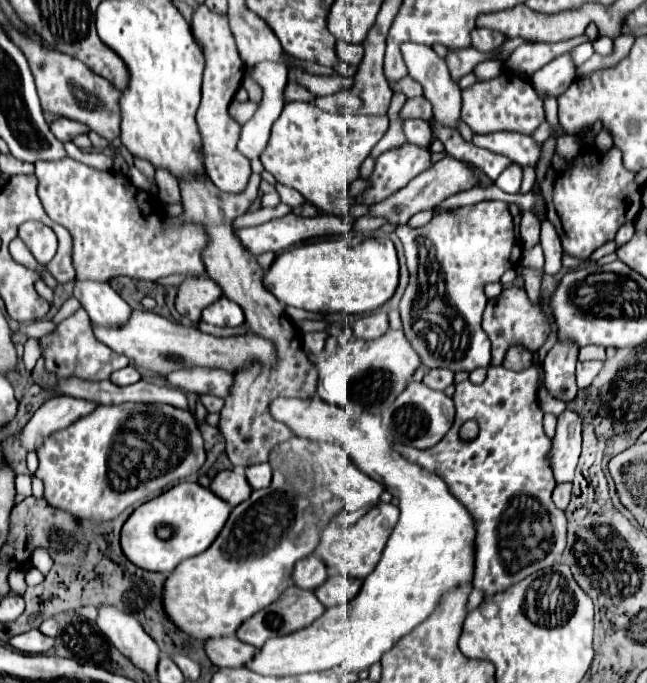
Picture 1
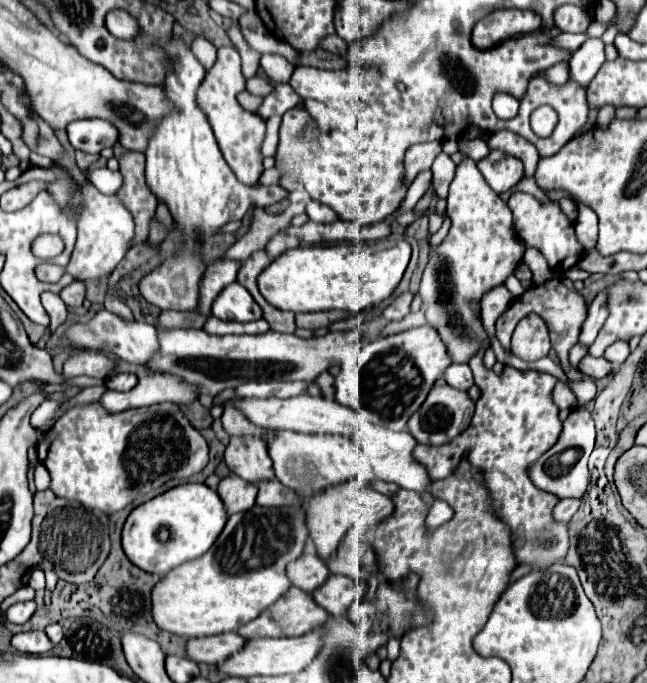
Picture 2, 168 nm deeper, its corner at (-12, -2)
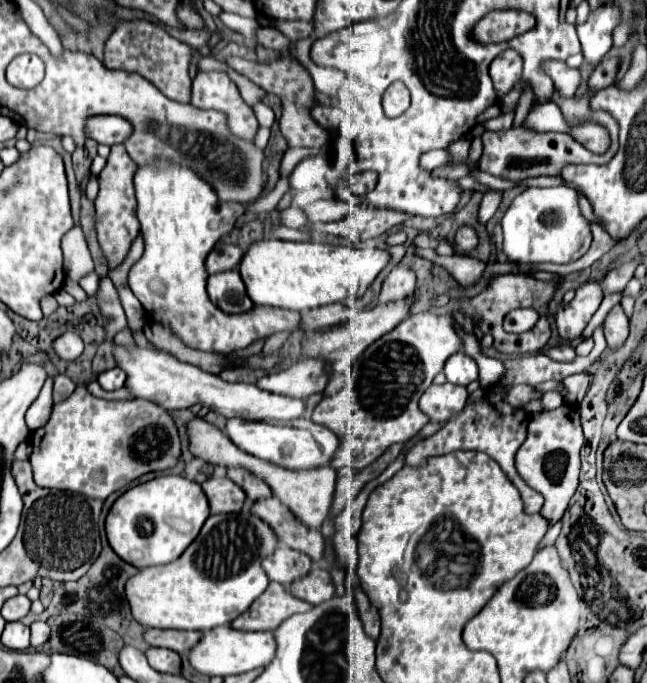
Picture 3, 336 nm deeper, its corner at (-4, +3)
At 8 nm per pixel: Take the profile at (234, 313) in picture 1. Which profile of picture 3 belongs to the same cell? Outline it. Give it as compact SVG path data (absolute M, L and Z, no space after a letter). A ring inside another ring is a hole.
M238 270L208 276L208 296L220 310L228 314L240 314L254 308Z

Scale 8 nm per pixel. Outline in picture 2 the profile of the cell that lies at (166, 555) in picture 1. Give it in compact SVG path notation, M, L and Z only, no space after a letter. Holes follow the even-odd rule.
M182 483L132 509L122 529L122 549L140 569L166 575L174 567L204 555L224 529L226 519L228 513L216 491L204 483ZM160 525L166 525L170 531L170 539L166 543L160 543L156 537Z

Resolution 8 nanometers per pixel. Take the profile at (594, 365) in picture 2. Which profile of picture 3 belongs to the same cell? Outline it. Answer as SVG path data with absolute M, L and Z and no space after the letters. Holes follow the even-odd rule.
M562 344L562 346L554 346L546 352L548 356L552 356L552 360L560 360L560 362L572 362L576 358L576 352L570 344Z

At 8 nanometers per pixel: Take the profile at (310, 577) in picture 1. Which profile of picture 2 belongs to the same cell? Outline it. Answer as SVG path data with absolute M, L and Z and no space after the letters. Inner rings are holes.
M302 553L296 561L288 565L290 583L306 593L312 593L314 589L318 589L328 579L328 575L330 571L318 555Z

